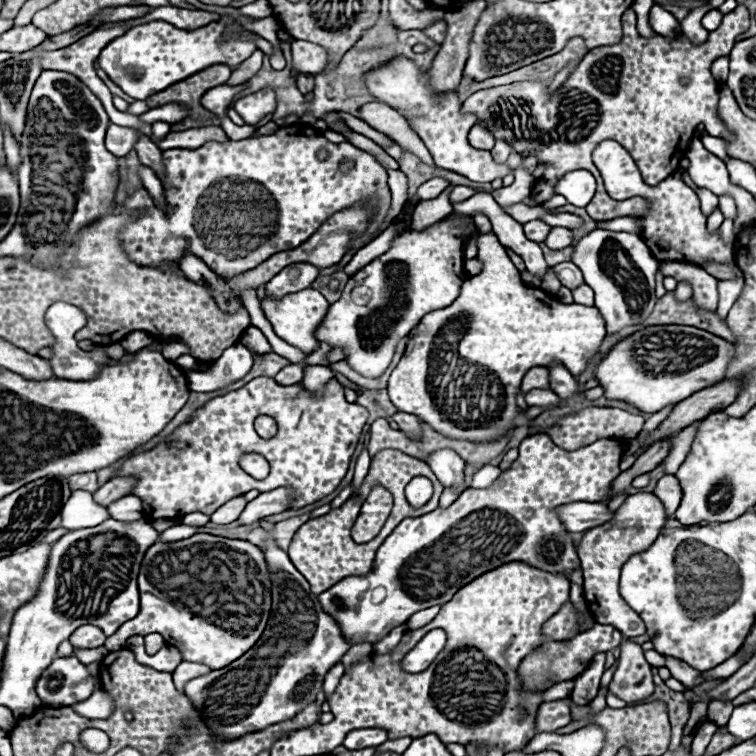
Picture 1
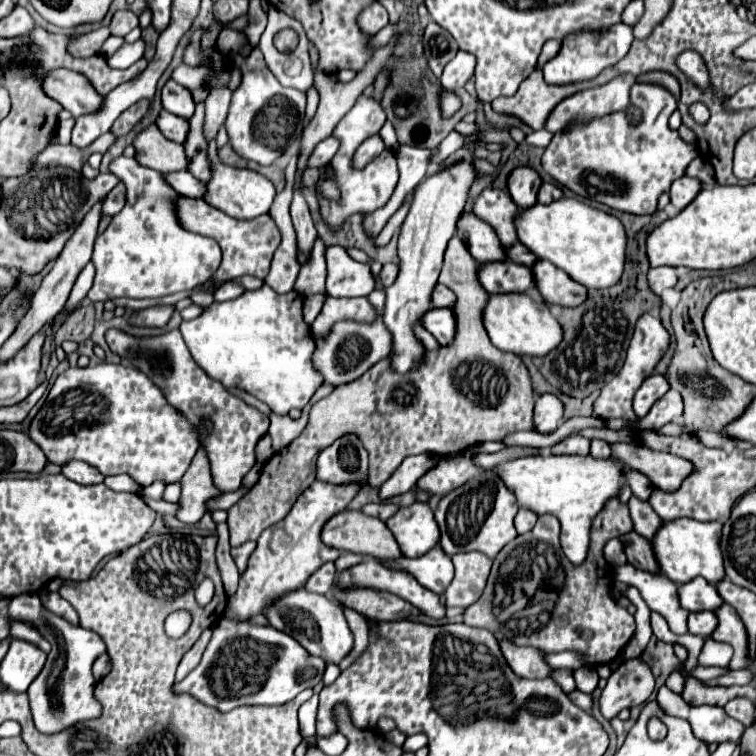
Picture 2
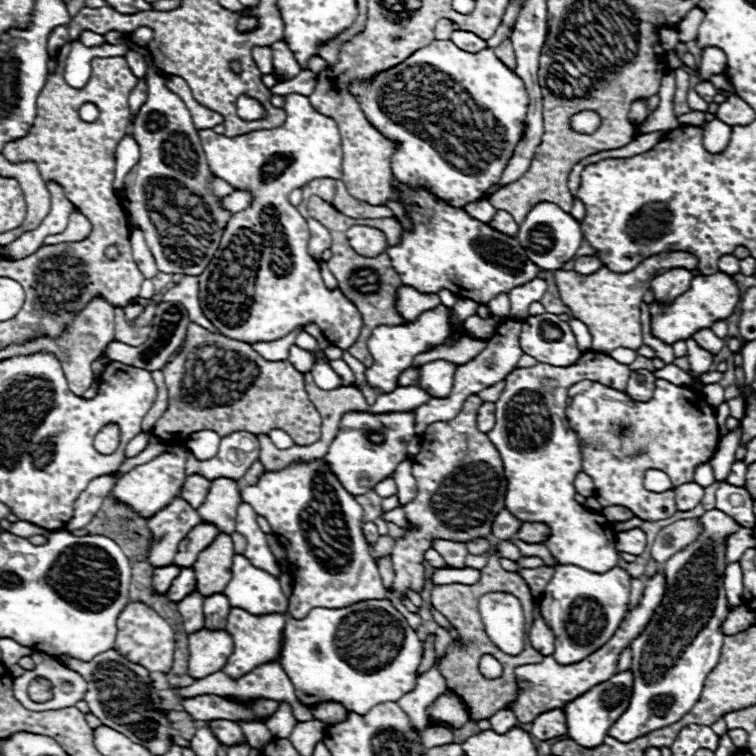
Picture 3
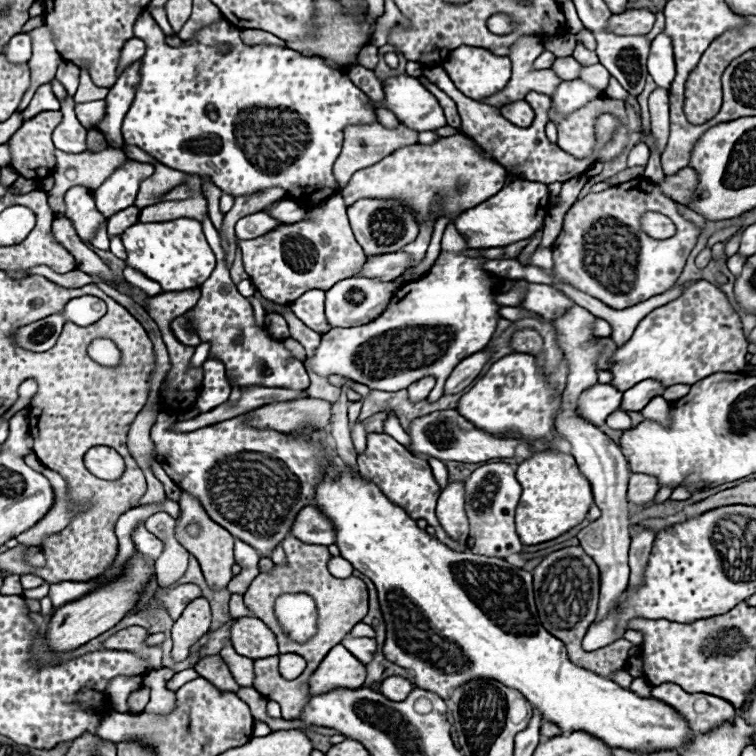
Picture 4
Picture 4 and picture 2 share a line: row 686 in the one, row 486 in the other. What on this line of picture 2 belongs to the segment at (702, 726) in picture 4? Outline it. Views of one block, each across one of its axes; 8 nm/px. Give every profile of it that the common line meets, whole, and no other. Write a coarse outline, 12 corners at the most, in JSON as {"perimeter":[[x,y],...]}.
{"perimeter":[[614,444],[614,458],[658,490],[678,490],[694,466],[640,444]]}

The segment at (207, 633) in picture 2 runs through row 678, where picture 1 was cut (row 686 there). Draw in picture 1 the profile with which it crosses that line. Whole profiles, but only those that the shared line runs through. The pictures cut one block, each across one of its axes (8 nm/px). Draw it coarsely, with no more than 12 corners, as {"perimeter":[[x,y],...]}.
{"perimeter":[[182,662],[173,673],[174,685],[182,690],[186,680],[210,672],[204,664]]}

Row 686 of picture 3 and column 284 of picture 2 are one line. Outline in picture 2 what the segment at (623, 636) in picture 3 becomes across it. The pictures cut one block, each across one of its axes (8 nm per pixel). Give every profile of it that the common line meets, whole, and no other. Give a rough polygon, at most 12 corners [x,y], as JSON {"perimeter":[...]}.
{"perimeter":[[316,480],[262,532],[228,600],[230,620],[262,614],[342,554],[322,544],[358,484]]}

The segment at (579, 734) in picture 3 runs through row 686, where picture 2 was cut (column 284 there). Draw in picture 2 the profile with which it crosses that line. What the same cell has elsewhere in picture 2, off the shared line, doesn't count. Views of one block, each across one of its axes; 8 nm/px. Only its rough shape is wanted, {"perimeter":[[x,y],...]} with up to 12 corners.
{"perimeter":[[306,588],[262,614],[312,656],[338,664],[352,650],[342,608]]}

